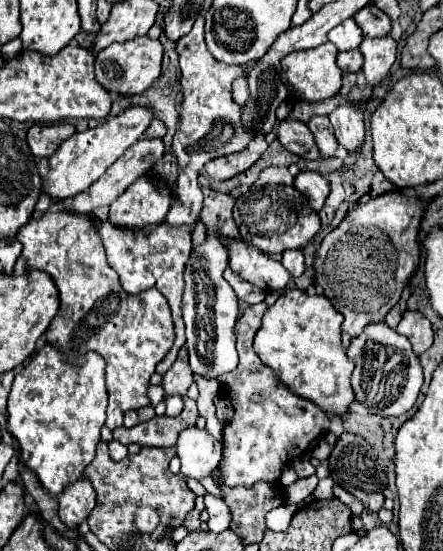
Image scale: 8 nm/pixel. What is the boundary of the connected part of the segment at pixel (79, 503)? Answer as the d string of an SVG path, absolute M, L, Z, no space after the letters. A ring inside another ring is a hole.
M78 479L74 485L66 487L58 497L58 517L68 529L80 527L80 523L90 515L96 507L96 493L86 479Z

